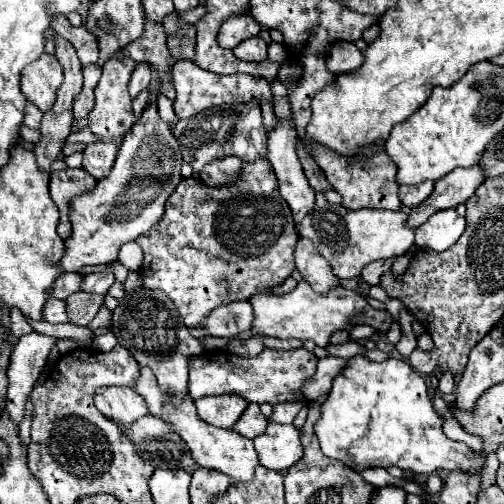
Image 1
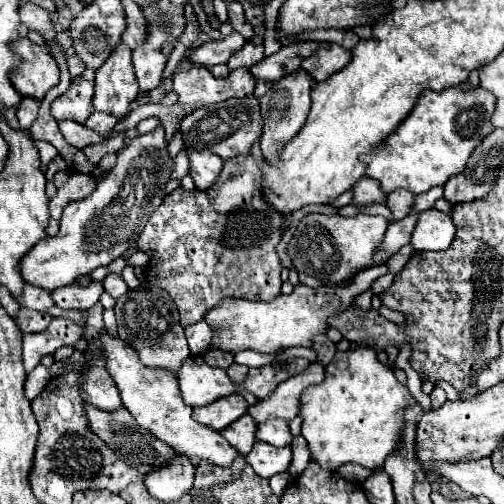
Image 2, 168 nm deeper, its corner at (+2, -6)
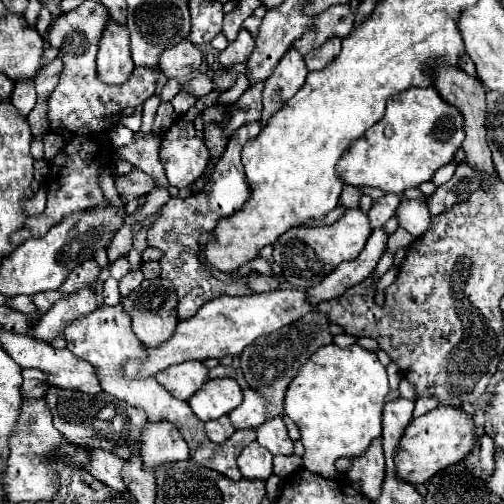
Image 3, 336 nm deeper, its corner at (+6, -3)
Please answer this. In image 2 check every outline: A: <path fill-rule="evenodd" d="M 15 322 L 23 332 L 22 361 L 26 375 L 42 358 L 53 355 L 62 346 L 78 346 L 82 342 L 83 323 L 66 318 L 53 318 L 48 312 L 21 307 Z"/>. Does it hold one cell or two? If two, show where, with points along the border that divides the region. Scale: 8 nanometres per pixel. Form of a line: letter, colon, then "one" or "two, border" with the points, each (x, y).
A: two, border (53, 318), (43, 330), (23, 333)

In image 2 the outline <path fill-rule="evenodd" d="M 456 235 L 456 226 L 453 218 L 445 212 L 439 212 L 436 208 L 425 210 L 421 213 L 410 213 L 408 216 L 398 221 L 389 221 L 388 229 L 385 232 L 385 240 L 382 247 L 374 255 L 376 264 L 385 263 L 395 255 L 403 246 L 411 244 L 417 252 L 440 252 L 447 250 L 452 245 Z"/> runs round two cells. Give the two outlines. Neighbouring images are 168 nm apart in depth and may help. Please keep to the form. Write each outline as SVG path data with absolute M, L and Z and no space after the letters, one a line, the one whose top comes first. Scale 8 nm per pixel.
M433 207L419 213L409 244L417 252L440 252L452 245L455 235L453 218Z
M410 213L398 221L389 221L385 232L385 240L382 247L374 255L376 264L385 263L395 255L403 246L410 242L412 231L418 222L419 213Z

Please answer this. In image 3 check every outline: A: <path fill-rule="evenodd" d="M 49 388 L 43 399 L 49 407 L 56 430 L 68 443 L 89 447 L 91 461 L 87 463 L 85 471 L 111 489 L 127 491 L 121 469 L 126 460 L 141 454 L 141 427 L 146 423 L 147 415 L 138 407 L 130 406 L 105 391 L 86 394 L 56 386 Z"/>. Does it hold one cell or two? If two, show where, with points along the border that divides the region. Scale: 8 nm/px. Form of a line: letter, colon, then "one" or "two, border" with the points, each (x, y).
A: two, border (89, 449), (94, 447), (102, 448), (125, 461)

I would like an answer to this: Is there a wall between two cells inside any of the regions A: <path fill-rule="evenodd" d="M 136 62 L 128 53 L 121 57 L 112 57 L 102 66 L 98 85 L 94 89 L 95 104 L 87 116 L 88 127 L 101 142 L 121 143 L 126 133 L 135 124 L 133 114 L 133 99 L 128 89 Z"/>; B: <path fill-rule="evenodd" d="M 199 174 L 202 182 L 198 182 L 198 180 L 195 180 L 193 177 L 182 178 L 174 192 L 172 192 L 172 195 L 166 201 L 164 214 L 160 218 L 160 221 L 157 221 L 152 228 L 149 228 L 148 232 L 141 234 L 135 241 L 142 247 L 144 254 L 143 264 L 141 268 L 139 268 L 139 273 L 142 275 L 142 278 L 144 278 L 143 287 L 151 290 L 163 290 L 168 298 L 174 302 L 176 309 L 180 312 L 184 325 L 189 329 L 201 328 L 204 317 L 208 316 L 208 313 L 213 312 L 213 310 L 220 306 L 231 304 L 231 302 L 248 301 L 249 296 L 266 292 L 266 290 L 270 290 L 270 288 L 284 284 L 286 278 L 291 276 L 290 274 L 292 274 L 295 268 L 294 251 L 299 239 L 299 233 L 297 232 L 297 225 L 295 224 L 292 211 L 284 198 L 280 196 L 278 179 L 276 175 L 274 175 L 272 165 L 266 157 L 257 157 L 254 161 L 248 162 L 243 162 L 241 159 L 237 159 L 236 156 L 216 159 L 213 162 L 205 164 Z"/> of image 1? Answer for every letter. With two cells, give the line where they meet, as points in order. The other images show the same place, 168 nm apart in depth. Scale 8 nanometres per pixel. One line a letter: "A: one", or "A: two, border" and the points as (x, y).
A: one
B: two, border (243, 162), (237, 171), (236, 178), (230, 183), (214, 186), (202, 183)

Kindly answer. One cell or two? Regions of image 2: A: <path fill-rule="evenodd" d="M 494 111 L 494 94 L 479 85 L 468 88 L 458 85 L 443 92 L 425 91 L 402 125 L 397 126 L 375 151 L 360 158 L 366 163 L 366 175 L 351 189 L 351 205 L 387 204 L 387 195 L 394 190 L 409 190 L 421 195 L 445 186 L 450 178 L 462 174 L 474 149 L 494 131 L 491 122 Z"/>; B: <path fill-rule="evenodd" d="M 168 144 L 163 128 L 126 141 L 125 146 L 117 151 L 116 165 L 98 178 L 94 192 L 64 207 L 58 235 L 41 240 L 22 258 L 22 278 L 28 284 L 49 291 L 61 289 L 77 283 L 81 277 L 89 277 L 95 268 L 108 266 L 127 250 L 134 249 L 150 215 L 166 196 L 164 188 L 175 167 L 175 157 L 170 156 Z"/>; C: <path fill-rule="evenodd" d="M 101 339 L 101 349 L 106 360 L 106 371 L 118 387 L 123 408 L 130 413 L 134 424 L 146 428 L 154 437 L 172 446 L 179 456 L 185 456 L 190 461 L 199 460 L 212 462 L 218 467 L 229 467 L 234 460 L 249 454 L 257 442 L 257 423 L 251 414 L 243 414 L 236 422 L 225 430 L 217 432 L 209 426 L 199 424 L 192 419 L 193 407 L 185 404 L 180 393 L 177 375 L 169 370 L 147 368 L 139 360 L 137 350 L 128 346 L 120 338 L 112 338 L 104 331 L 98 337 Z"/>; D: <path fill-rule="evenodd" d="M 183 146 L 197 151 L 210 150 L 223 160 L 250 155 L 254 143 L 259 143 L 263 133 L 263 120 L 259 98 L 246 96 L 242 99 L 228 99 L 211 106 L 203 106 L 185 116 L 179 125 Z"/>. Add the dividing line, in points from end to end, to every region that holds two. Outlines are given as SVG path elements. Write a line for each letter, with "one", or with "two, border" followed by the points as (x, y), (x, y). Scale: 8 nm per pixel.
A: two, border (366, 175), (373, 177), (377, 181), (379, 188), (386, 195)
B: one
C: two, border (220, 432), (230, 444), (241, 454)
D: one

